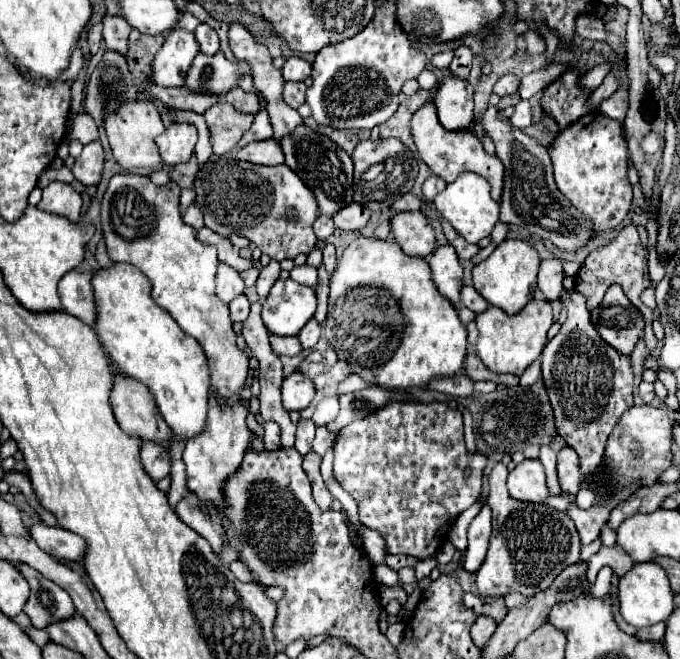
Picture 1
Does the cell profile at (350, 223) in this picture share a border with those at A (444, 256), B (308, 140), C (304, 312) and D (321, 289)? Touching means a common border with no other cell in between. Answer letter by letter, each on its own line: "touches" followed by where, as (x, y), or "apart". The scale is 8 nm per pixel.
A: apart
B: touches (342, 208)
C: apart
D: apart

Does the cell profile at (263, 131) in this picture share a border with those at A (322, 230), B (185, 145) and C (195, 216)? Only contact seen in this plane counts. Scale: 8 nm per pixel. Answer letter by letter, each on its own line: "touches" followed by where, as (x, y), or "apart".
A: apart
B: apart
C: apart

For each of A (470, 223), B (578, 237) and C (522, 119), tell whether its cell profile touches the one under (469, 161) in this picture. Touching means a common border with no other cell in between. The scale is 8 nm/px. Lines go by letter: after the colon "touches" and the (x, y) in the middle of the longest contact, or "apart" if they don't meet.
A: touches (482, 177)
B: touches (503, 176)
C: apart

